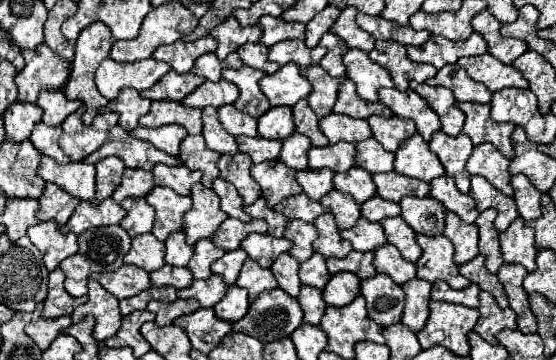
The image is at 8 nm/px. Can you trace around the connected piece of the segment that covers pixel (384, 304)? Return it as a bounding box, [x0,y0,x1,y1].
[360,273,404,327]

